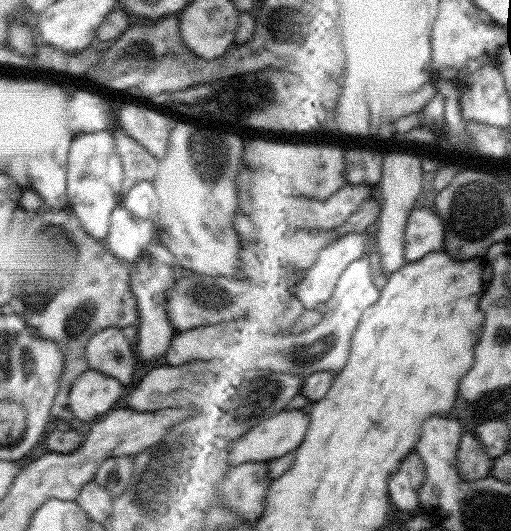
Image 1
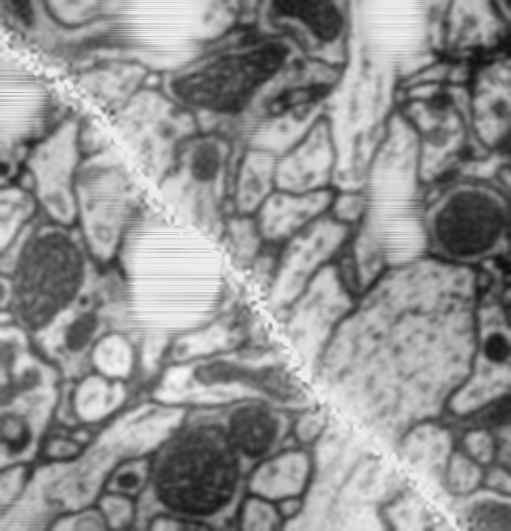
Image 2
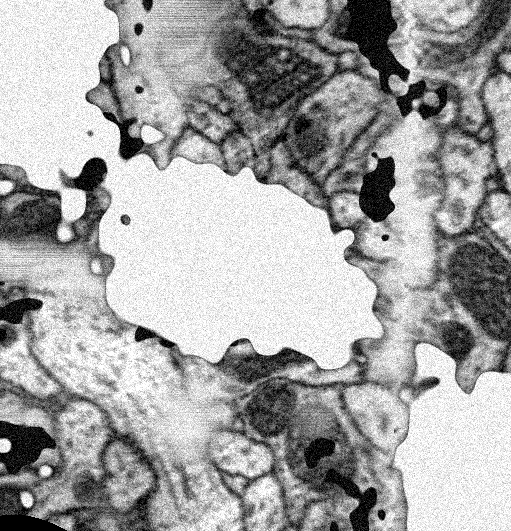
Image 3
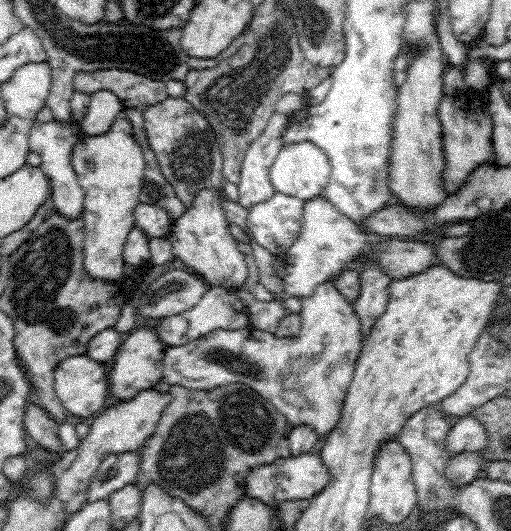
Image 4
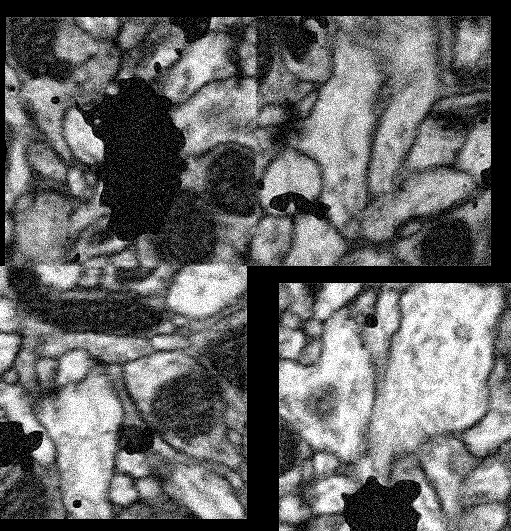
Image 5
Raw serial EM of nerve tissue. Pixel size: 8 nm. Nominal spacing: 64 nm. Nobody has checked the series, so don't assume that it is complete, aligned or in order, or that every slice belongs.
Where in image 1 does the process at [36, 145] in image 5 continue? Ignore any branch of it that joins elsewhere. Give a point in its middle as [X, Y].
[62, 443]

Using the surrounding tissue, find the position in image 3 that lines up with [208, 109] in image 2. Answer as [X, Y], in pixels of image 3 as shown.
[289, 99]

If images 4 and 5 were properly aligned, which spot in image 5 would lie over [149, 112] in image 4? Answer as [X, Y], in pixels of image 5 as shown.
[129, 366]

